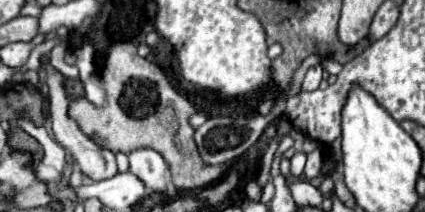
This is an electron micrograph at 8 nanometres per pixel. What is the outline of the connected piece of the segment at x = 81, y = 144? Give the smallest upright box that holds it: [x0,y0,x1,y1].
[44,63,118,181]

